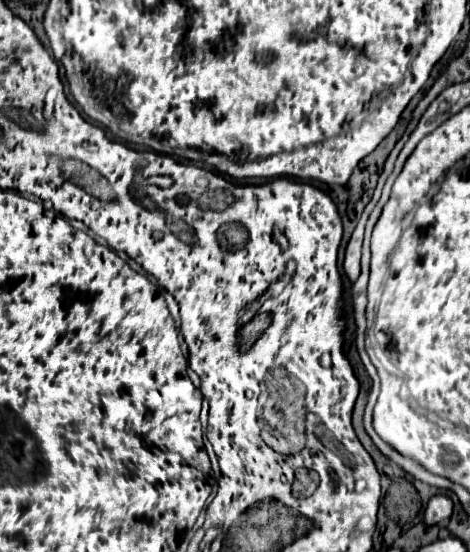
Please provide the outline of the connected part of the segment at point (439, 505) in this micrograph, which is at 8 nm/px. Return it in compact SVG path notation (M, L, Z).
M438 494L428 502L428 506L424 510L424 524L434 526L434 524L450 518L450 514L452 514L452 500L448 496Z

